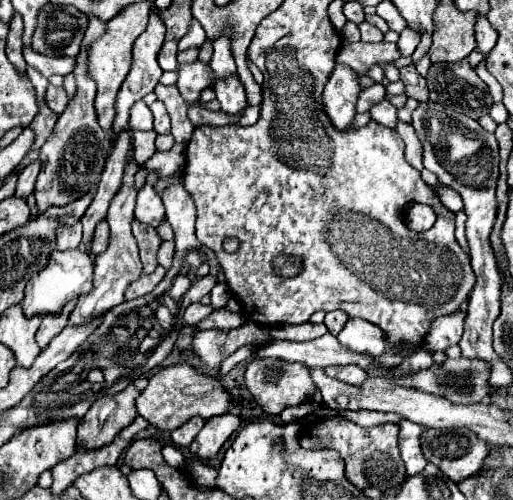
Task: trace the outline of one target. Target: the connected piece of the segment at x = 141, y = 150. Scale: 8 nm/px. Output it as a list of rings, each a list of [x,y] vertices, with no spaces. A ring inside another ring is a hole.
[[[135,131],[133,139],[135,139],[135,155],[139,165],[143,165],[143,161],[147,161],[153,153],[155,153],[155,131]]]

